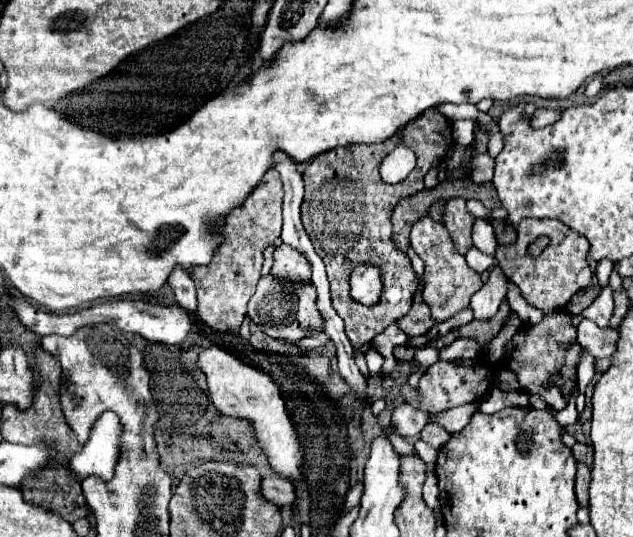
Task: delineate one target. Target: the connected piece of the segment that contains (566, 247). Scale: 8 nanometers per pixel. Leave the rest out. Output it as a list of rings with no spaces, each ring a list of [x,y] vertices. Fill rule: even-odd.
[[[525,219],[519,225],[517,241],[507,247],[501,245],[497,247],[499,267],[511,281],[515,281],[515,285],[521,289],[521,295],[529,301],[529,305],[545,313],[563,309],[579,289],[591,285],[591,267],[585,257],[587,257],[587,239],[571,231],[567,225],[551,219]],[[541,235],[549,237],[549,245],[547,249],[543,249],[539,257],[531,257],[527,253],[527,247]]]

